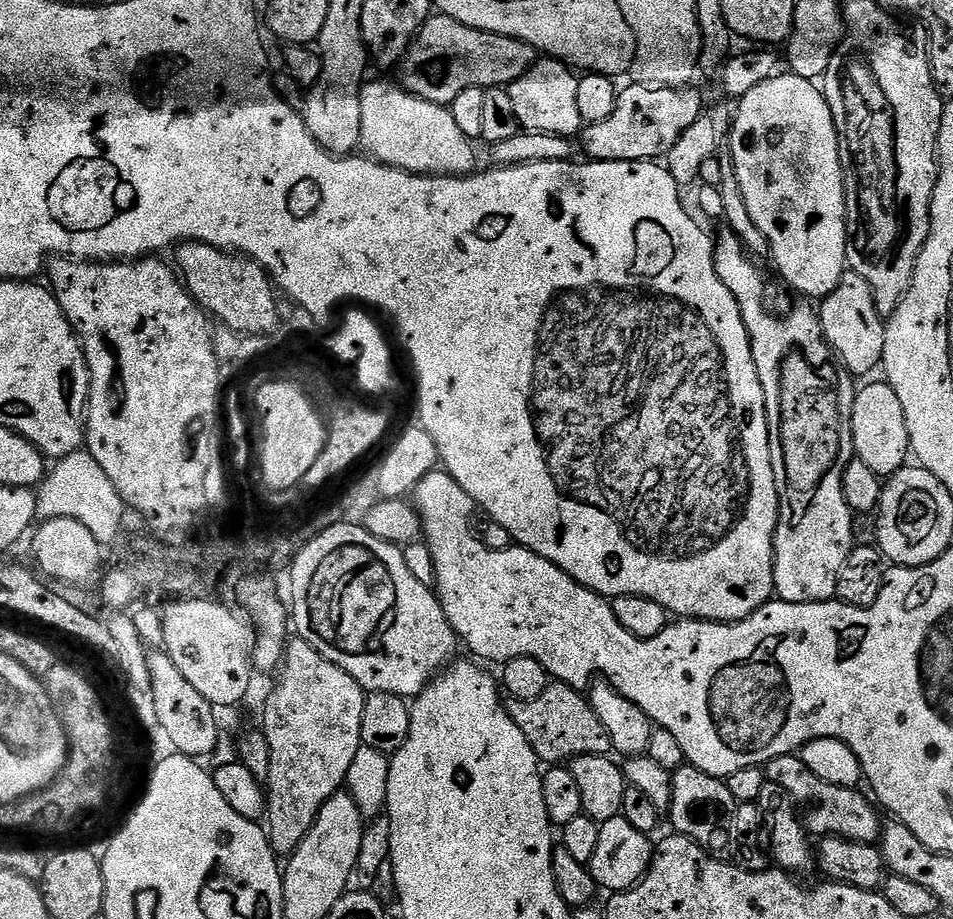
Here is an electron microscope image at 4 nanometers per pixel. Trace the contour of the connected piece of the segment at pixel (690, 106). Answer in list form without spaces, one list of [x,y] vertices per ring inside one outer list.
[[[629,83],[628,89],[616,98],[616,109],[603,122],[587,125],[579,133],[578,148],[585,152],[589,161],[623,160],[659,161],[667,157],[672,147],[688,127],[694,125],[705,111],[704,100],[695,92],[695,87],[650,88],[647,84]]]

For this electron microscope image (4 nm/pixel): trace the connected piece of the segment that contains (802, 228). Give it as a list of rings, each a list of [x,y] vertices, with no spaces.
[[[791,74],[776,76],[772,80],[762,82],[750,90],[740,101],[740,117],[731,121],[730,145],[736,166],[736,181],[742,190],[742,198],[746,198],[746,210],[750,218],[754,218],[754,226],[766,234],[766,242],[770,260],[776,263],[780,276],[796,292],[804,296],[823,298],[829,296],[838,282],[843,278],[848,262],[848,215],[844,209],[844,171],[840,161],[840,143],[838,130],[834,126],[834,114],[830,114],[830,106],[826,102],[823,91],[813,81],[803,80]]]

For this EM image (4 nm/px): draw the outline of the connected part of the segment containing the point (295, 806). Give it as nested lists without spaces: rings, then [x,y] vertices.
[[[296,636],[285,645],[273,692],[262,713],[262,731],[270,746],[266,831],[277,857],[291,856],[310,834],[322,806],[347,785],[350,765],[362,746],[365,695],[342,666],[334,666],[304,639]]]

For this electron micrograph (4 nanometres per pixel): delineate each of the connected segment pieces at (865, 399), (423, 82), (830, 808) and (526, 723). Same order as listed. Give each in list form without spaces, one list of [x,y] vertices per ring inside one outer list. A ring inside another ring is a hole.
[[[887,382],[868,384],[859,389],[852,411],[852,447],[855,459],[866,462],[874,474],[887,478],[910,460],[910,434],[906,430],[906,414],[902,414],[902,402]]]
[[[443,14],[428,17],[413,45],[399,65],[399,83],[410,94],[426,102],[450,106],[462,90],[494,88],[514,83],[536,63],[538,53],[521,40],[494,36],[466,26]]]
[[[796,754],[774,758],[763,765],[763,769],[767,783],[776,784],[787,794],[805,829],[813,837],[841,836],[863,844],[876,844],[879,841],[882,835],[881,813],[867,795],[863,796],[863,791],[830,786],[830,782],[822,782],[822,778],[817,778],[816,775],[810,774],[810,770],[806,770],[806,766]]]
[[[559,682],[549,683],[548,689],[534,702],[526,702],[511,709],[514,722],[522,734],[526,734],[526,742],[534,750],[534,754],[541,762],[548,766],[560,766],[571,761],[574,756],[607,756],[612,752],[612,743],[602,726],[598,722],[598,714],[594,714],[592,704],[581,689],[571,688]]]

